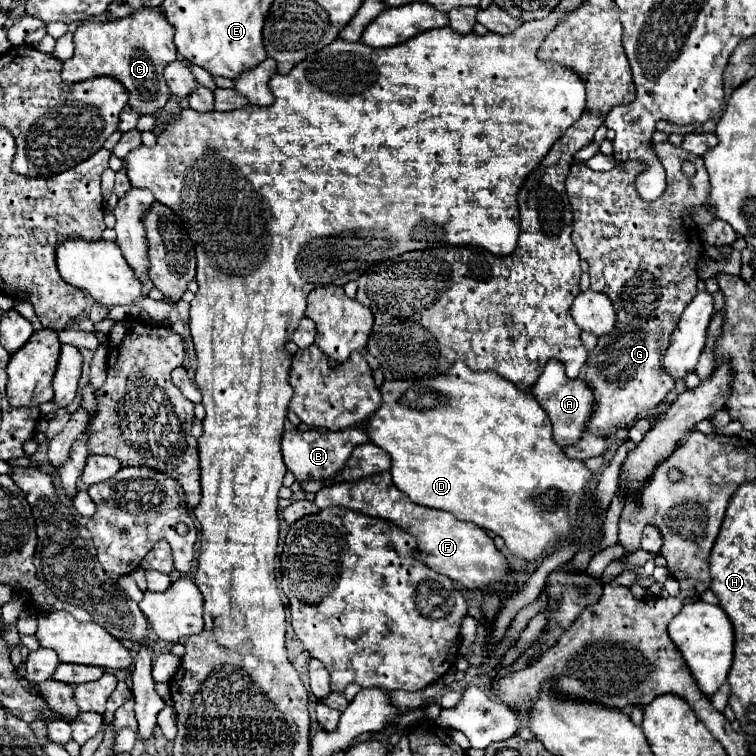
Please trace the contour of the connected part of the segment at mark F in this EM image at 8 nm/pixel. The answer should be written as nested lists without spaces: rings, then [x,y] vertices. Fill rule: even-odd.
[[[390,472],[368,476],[358,482],[342,482],[322,488],[316,494],[316,506],[344,506],[350,510],[364,512],[372,518],[390,520],[392,524],[404,528],[418,540],[418,550],[422,552],[422,560],[432,566],[436,572],[452,578],[458,588],[462,590],[474,590],[474,588],[490,588],[498,580],[504,580],[510,570],[506,564],[506,558],[498,552],[492,538],[482,530],[476,528],[476,524],[460,522],[452,514],[444,510],[432,510],[414,504],[404,492],[400,492],[390,478]]]

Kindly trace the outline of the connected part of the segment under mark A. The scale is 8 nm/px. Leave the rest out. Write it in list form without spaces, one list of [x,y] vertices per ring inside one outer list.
[[[550,360],[546,364],[544,372],[540,374],[540,378],[536,380],[536,384],[532,386],[532,396],[546,410],[546,414],[552,422],[554,442],[562,448],[576,444],[576,440],[580,440],[580,436],[586,428],[588,416],[592,414],[592,390],[580,378],[568,380],[568,376],[564,372],[564,364],[560,364],[558,360]]]

